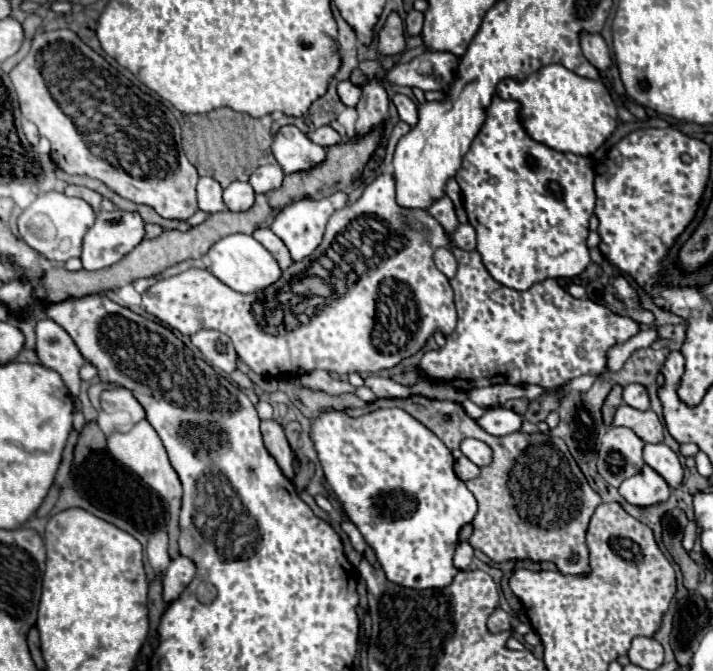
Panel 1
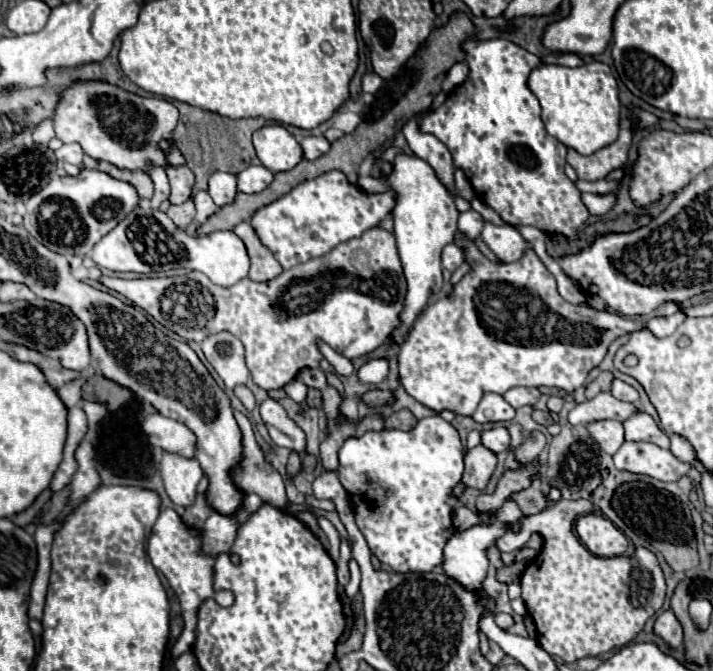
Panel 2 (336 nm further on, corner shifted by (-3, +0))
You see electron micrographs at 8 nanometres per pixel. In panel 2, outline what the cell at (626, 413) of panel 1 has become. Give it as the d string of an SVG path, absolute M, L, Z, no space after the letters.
M599 393L595 399L577 403L575 409L569 413L569 423L571 425L589 425L593 421L603 421L603 419L617 419L625 421L633 411L639 411L633 403L625 403L615 399L611 393Z

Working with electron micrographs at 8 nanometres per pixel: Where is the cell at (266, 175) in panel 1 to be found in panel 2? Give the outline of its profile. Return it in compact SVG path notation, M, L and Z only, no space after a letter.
M263 165L247 167L237 175L237 189L241 193L259 193L273 181L273 171Z

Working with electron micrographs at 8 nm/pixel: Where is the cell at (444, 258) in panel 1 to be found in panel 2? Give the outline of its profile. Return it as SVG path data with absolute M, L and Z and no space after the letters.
M449 243L443 247L443 267L449 269L449 271L455 271L461 263L463 263L463 251L455 245L455 243Z

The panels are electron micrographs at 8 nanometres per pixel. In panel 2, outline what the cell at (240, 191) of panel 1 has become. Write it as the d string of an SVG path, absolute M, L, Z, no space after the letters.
M213 173L209 179L209 195L213 197L217 207L233 203L237 195L237 177L231 173Z

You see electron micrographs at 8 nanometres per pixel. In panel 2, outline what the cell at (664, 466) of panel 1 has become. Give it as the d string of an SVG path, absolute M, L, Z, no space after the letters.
M637 413L629 417L623 425L627 441L647 441L659 445L661 449L669 449L669 437L659 429L659 425L647 413Z

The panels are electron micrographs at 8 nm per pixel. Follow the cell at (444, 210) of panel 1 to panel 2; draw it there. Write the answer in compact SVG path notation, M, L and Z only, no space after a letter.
M455 233L455 243L465 253L465 261L471 265L469 273L453 287L453 291L429 305L417 319L413 331L399 349L399 381L403 389L427 405L433 411L451 409L457 415L473 415L477 403L485 393L503 395L511 387L557 387L567 393L579 389L591 369L599 367L609 345L623 335L641 331L641 327L653 331L655 337L673 335L675 329L685 321L685 315L679 311L671 317L655 317L649 321L635 321L621 317L611 311L597 311L589 305L571 305L557 293L555 277L549 273L545 263L529 249L515 263L491 263L475 245L475 241Z

